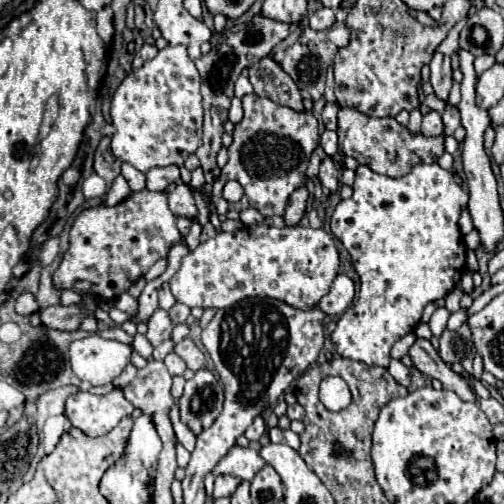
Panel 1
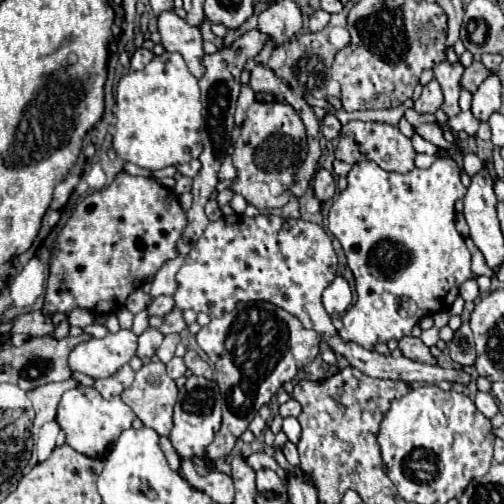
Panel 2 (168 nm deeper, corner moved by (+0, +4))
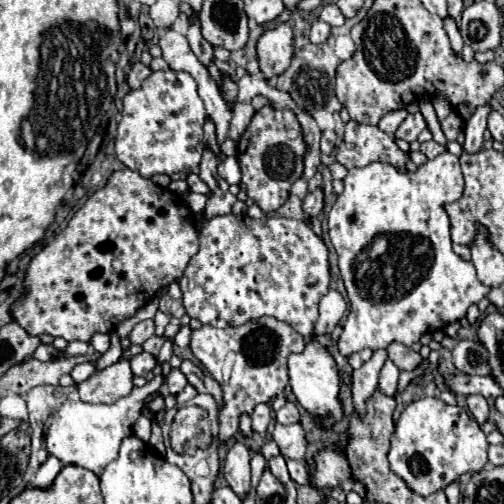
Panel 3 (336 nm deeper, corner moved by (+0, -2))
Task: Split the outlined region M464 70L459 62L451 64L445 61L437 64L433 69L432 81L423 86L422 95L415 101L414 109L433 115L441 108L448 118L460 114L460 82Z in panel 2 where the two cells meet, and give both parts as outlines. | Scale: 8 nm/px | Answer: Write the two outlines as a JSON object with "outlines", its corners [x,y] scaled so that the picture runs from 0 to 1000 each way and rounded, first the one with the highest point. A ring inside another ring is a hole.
{"outlines":[[[[887,121],[867,127],[859,137],[861,153],[873,165],[879,181],[879,206],[875,216],[881,218],[889,234],[901,234],[915,222],[911,210],[915,183],[915,151],[921,145],[913,125],[895,127]]],[[[859,153],[855,163],[839,171],[839,183],[833,194],[821,204],[821,216],[835,224],[861,226],[865,218],[877,212],[881,198],[877,173]]]]}

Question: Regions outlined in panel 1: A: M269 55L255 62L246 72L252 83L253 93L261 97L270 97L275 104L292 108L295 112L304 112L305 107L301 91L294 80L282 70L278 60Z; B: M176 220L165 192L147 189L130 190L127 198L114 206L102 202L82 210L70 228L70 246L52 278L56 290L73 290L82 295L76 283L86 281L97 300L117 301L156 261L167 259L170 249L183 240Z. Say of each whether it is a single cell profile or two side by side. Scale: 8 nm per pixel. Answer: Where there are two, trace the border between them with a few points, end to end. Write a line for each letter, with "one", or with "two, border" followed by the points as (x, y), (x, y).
A: one
B: one

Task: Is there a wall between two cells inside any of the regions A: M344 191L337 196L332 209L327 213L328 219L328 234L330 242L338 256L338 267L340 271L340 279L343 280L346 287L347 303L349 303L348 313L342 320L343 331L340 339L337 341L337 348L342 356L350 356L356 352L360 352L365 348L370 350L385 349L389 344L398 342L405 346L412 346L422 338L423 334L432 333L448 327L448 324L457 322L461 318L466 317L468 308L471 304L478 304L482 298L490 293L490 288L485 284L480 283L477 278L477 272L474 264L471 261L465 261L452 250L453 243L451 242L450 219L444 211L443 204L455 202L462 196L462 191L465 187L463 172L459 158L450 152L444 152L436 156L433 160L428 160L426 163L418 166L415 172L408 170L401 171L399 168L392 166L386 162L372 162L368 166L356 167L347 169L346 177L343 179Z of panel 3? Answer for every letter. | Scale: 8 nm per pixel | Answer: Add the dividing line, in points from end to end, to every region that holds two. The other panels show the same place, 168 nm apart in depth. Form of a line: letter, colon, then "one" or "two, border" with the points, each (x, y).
A: one

